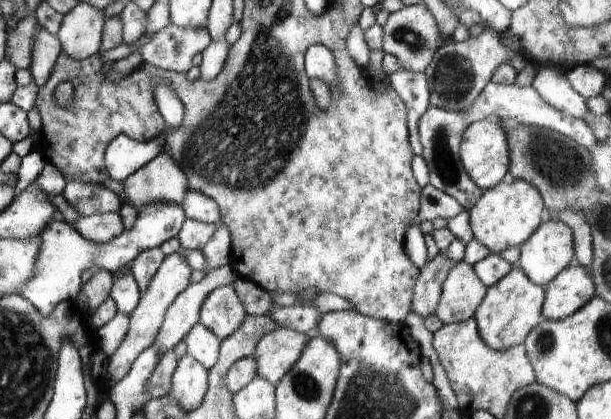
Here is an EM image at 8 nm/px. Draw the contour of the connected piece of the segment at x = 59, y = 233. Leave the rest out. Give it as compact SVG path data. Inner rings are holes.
M148 202L143 210L136 217L135 225L131 230L125 230L117 237L114 237L107 244L98 244L92 241L87 241L82 235L77 233L75 228L72 228L65 221L49 220L40 233L40 250L38 261L36 262L36 276L29 280L25 287L20 291L19 295L26 298L31 304L36 306L43 317L49 317L55 306L62 301L76 301L76 295L82 288L81 273L88 270L90 267L97 266L103 268L106 272L115 273L121 266L129 266L143 250L151 248L159 248L162 243L168 239L178 237L181 226L186 220L183 208L178 205L167 204L166 202Z

